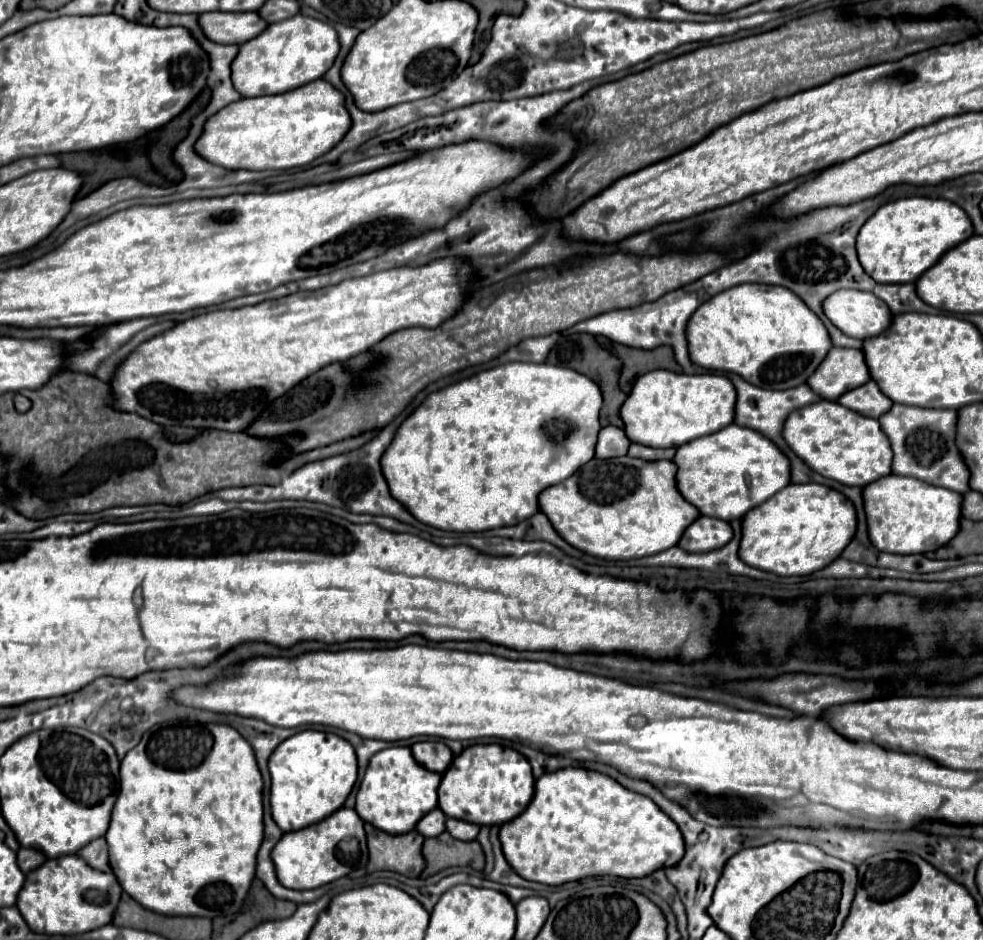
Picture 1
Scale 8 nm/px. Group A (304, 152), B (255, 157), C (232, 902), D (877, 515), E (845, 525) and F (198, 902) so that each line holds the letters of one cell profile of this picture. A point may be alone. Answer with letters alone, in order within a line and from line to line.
A B
C F
D
E

